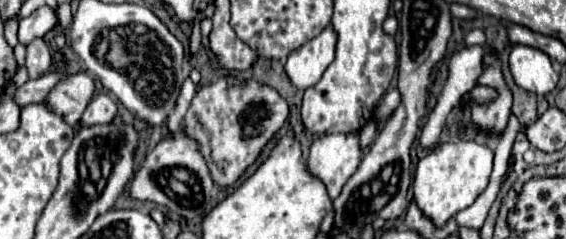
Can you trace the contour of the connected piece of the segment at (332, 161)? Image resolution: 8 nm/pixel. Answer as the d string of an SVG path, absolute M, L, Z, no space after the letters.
M327 134L311 144L307 170L325 184L331 198L337 198L361 156L359 134Z

